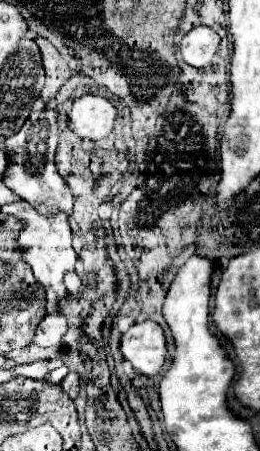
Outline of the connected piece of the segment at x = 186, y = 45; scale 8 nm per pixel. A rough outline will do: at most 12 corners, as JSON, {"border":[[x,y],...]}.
{"border":[[198,26],[180,42],[184,62],[210,66],[220,38]]}

